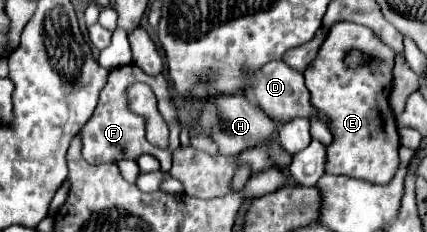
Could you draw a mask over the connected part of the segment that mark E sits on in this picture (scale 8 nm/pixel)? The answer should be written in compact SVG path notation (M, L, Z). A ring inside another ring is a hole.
M335 23L329 29L327 39L323 41L323 45L319 47L317 57L309 63L309 67L305 69L305 85L311 93L311 105L327 117L327 127L333 135L333 141L325 147L327 155L325 155L325 173L331 175L347 175L351 179L361 179L367 183L375 183L375 185L387 185L397 169L399 169L399 157L397 157L397 149L399 149L399 133L397 133L397 123L395 123L395 115L391 113L389 107L389 93L391 93L391 81L393 81L393 65L395 65L395 53L383 45L375 33L363 25L357 23ZM351 51L359 51L367 57L367 61L359 67L349 67L345 63L345 57Z

